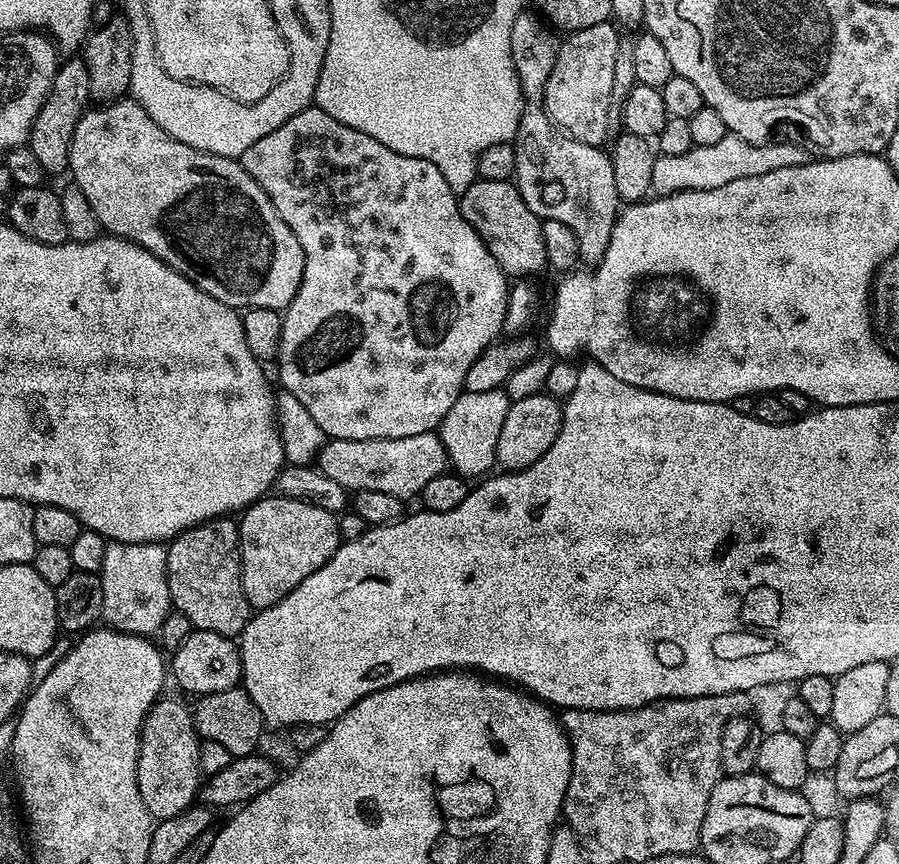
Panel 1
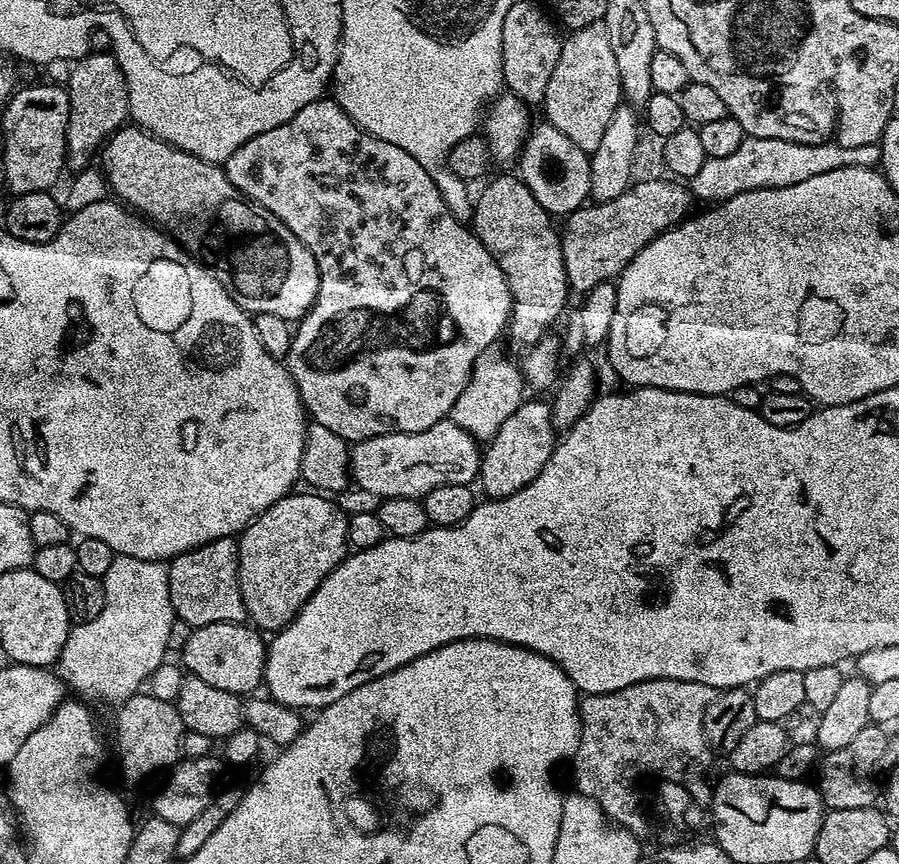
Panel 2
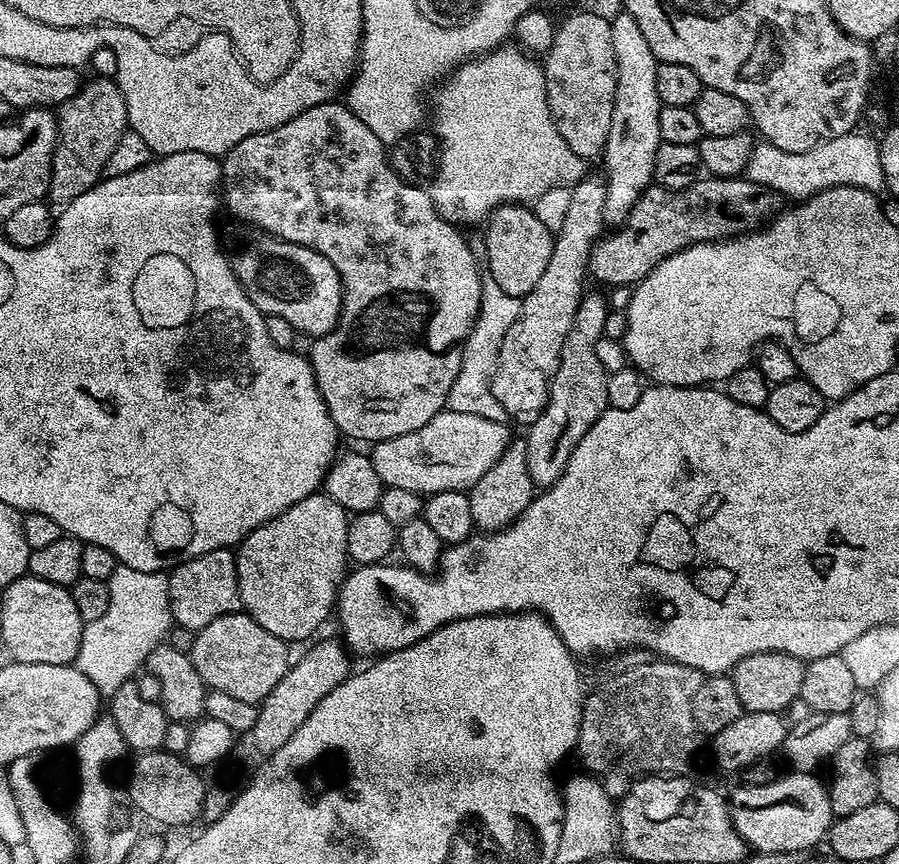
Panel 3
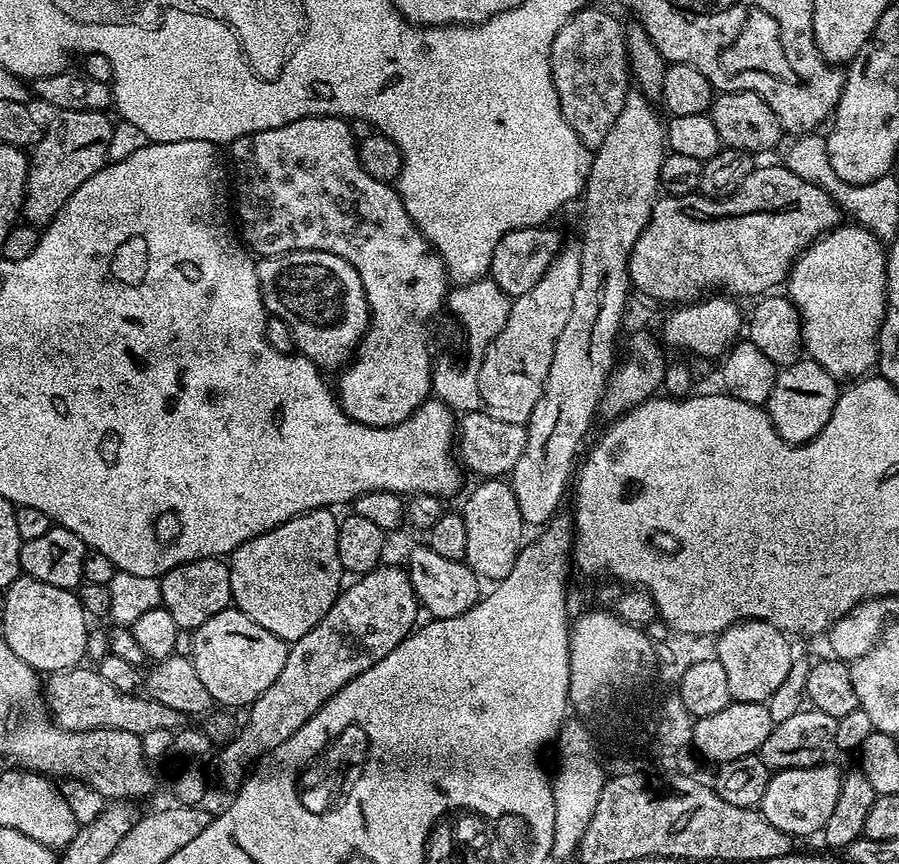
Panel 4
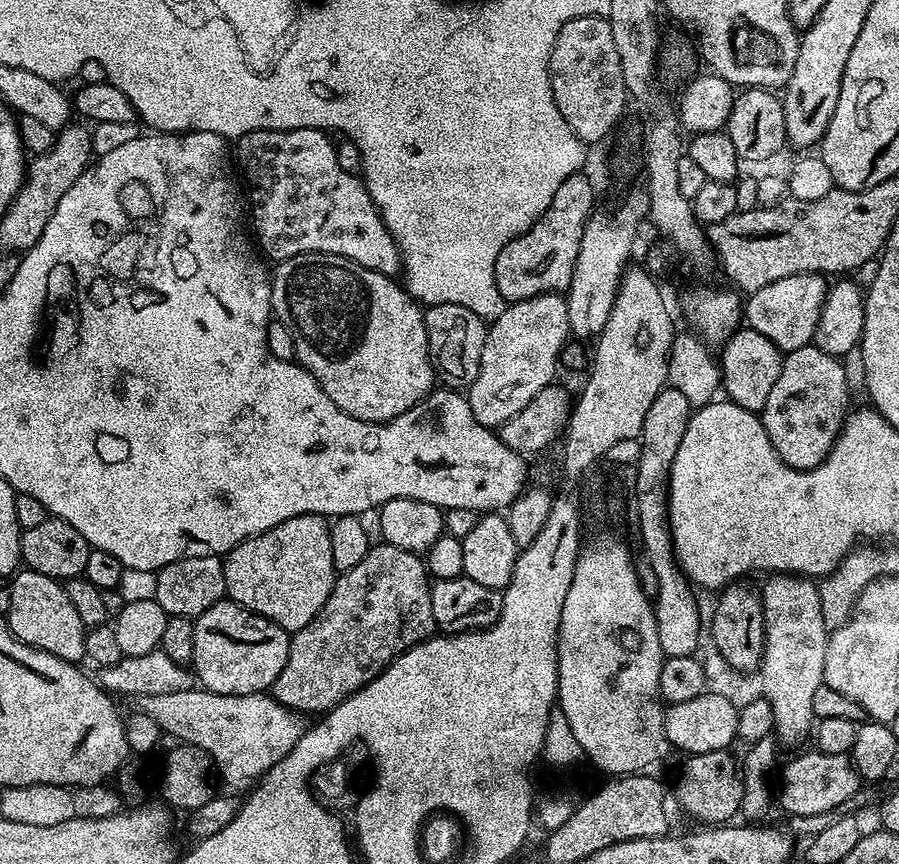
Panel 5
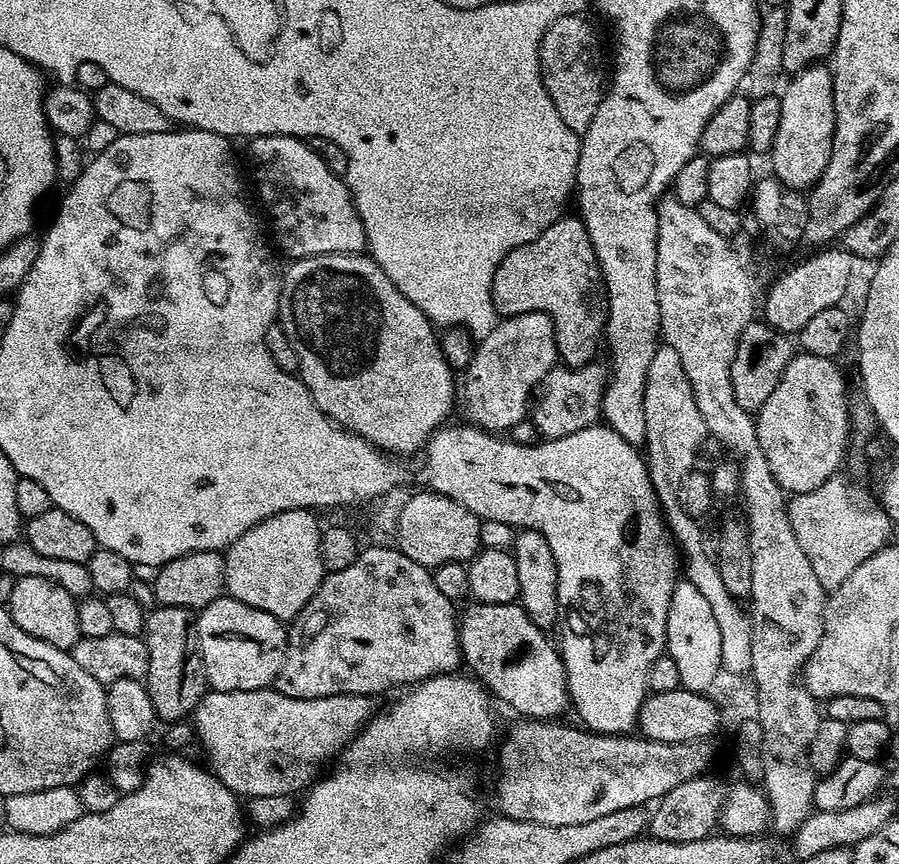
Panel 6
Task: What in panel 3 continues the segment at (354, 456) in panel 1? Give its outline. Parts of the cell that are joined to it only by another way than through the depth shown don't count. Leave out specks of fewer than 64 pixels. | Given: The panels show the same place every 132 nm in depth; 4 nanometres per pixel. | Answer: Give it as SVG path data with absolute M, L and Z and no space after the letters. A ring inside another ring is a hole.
M449 410L434 414L426 426L418 426L418 430L410 430L410 434L402 434L398 438L378 440L371 445L370 459L374 470L378 470L378 478L389 488L400 487L401 490L414 490L421 494L431 494L442 490L458 490L468 492L502 458L508 449L510 435L505 421L490 421L475 414L454 413Z

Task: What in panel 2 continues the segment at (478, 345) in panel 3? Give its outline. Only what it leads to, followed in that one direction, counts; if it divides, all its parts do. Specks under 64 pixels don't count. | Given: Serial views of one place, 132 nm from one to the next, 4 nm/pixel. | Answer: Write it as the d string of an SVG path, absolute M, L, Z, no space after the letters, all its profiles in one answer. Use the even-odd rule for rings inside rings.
M494 343L482 350L475 359L470 378L466 386L454 402L449 412L449 417L456 425L462 426L468 433L478 440L489 440L498 432L499 426L514 414L514 410L523 403L526 389L526 382L523 373L504 354L501 343Z

